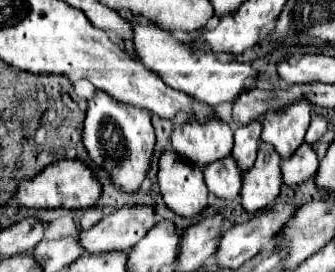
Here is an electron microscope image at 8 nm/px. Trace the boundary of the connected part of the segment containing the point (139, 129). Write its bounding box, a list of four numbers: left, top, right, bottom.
[83,90,155,192]

